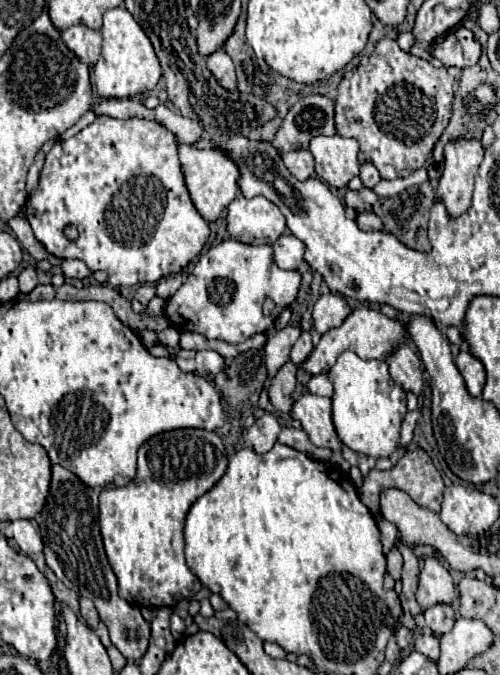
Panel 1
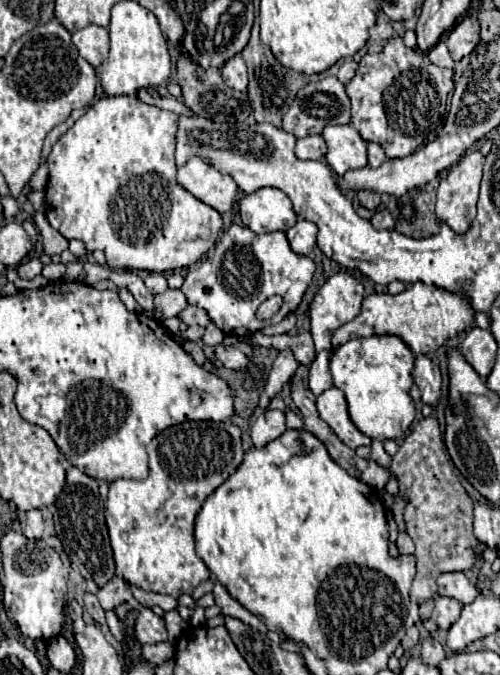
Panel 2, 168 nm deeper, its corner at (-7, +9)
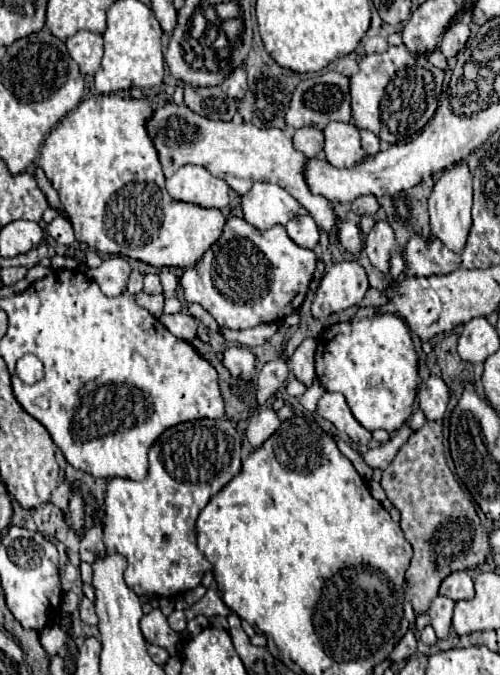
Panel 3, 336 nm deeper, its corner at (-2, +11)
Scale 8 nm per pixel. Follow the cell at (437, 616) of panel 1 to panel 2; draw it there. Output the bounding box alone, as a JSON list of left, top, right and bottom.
[432,597,462,629]

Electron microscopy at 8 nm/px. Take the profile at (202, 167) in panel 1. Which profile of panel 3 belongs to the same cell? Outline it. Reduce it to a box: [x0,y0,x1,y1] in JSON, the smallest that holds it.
[167,165,229,209]

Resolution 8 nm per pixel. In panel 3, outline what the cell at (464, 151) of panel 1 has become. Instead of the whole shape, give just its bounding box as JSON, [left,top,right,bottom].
[429,163,473,253]

